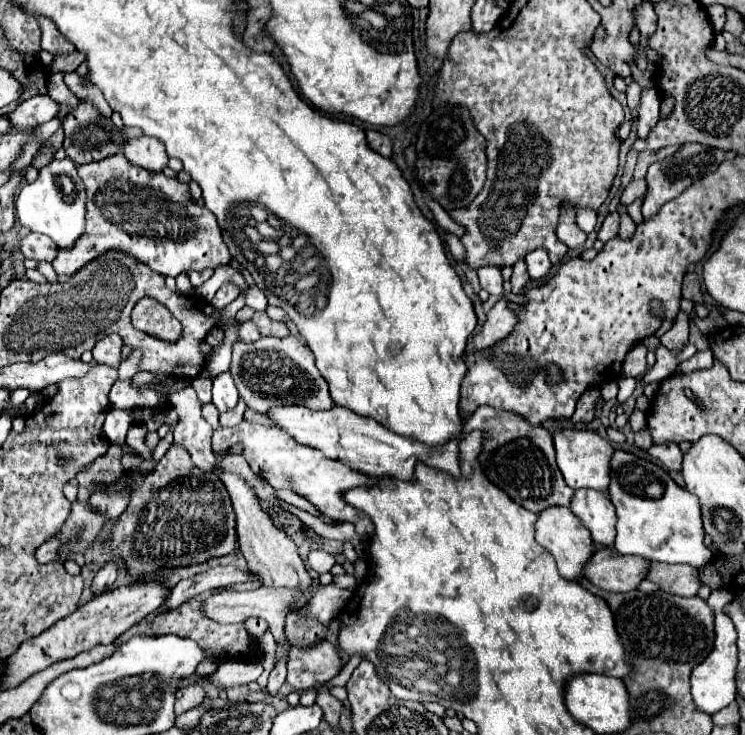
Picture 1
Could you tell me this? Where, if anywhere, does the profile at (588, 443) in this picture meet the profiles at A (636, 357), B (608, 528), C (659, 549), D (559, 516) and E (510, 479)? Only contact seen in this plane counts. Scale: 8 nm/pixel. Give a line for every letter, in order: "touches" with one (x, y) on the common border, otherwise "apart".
A: apart
B: touches (591, 488)
C: touches (609, 470)
D: apart
E: touches (557, 465)

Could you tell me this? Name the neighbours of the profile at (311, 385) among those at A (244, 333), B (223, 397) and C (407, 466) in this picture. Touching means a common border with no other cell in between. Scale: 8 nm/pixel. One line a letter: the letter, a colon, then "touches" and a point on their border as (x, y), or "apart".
A: touches (249, 342)
B: touches (234, 383)
C: touches (298, 404)

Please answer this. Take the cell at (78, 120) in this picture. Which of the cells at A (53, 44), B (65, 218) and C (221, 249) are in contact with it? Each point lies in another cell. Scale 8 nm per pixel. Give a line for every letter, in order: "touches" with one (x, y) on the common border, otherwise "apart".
A: apart
B: touches (72, 160)
C: touches (98, 160)

